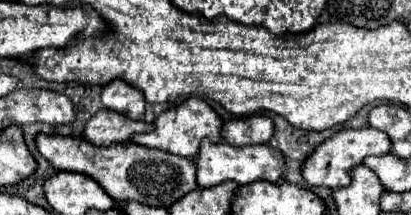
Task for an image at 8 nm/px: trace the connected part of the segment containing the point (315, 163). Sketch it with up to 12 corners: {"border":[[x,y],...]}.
{"border":[[374,128],[338,130],[304,160],[316,186],[348,186],[348,170],[390,152]]}

